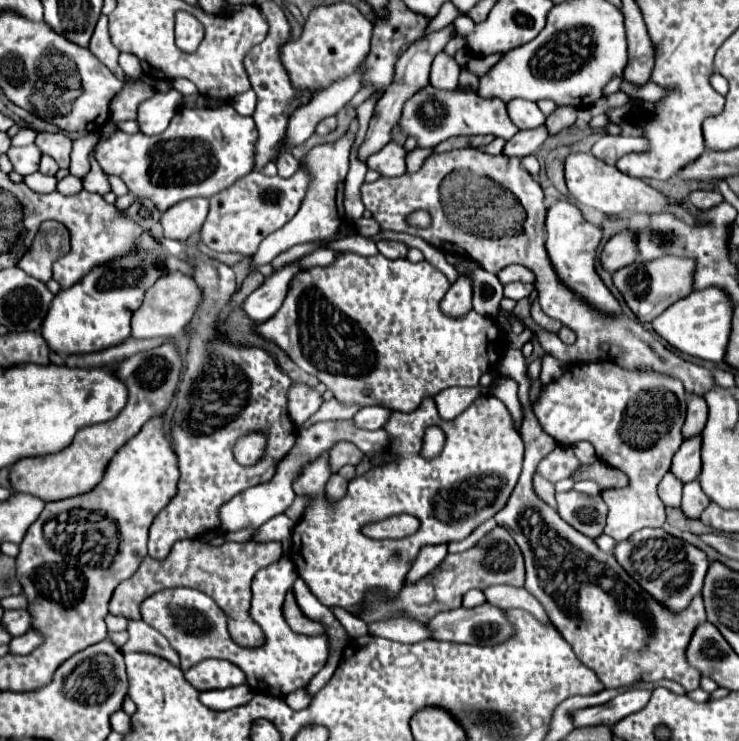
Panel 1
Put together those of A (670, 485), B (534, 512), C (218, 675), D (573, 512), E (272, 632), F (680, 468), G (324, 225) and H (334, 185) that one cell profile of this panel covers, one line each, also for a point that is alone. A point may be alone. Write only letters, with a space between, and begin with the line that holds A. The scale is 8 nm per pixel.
A
B
C
D
E
F
G H

